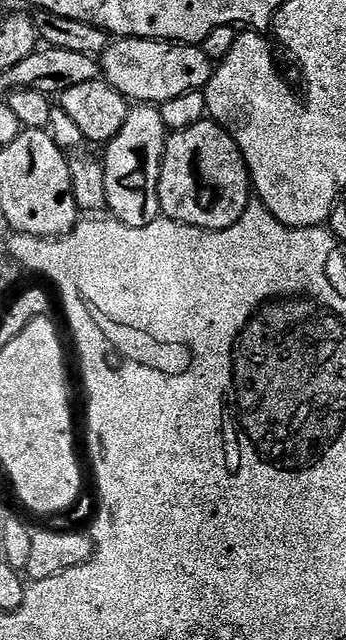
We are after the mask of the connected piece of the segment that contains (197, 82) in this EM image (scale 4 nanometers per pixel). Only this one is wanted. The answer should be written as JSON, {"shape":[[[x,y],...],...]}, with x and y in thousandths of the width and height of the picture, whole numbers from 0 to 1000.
{"shape":[[[358,58],[312,69],[292,91],[292,120],[379,161],[462,166],[546,142],[598,138],[616,97],[575,70],[523,70],[500,64],[434,64],[425,58]]]}

